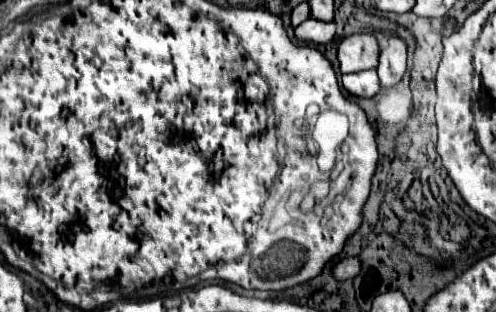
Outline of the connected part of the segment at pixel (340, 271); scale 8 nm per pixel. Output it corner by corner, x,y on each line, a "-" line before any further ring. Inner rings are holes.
358,257
342,259
342,261
338,261
338,263
332,267
334,279
340,279
340,281
352,279
352,277
356,277
358,273
360,273
360,259
358,259

